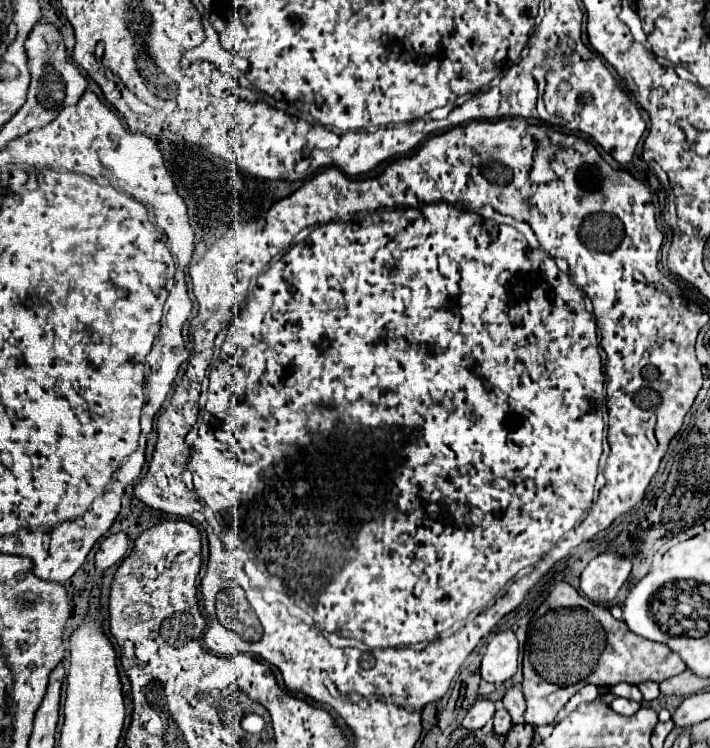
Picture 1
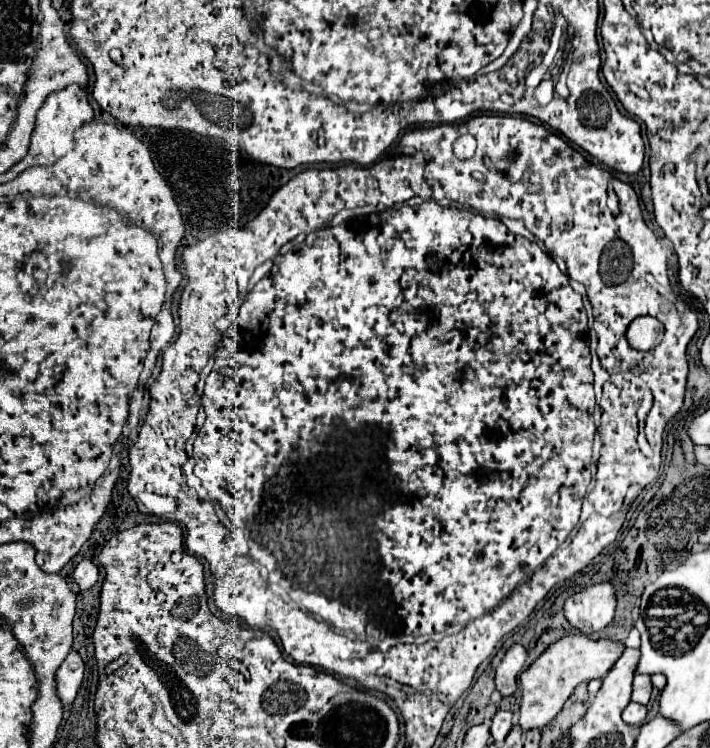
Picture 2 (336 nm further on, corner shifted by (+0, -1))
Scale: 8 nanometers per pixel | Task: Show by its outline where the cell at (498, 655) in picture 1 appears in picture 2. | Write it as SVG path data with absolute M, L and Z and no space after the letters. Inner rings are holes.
M515 644L505 652L495 672L495 684L503 696L513 696L517 692L517 678L525 668L525 660L527 660L527 650L521 644Z

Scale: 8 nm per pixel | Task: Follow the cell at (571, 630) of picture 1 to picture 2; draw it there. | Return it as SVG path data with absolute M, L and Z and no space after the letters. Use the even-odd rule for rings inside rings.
M575 634L557 640L551 644L523 674L521 674L521 712L519 712L519 728L523 732L527 730L541 730L545 724L549 724L559 710L563 708L565 700L571 696L571 692L581 682L589 682L595 678L601 678L605 672L611 670L611 666L617 662L617 658L623 654L623 644L611 642L611 640L591 640L589 636Z

